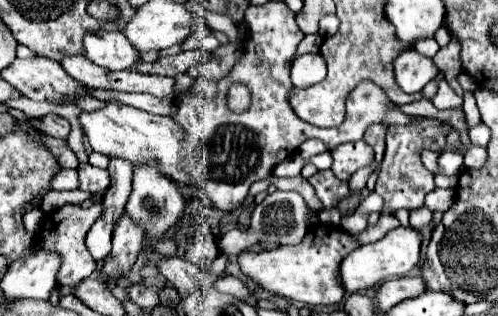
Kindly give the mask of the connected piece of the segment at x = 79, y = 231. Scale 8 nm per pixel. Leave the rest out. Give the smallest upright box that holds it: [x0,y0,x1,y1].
[39,199,103,287]

